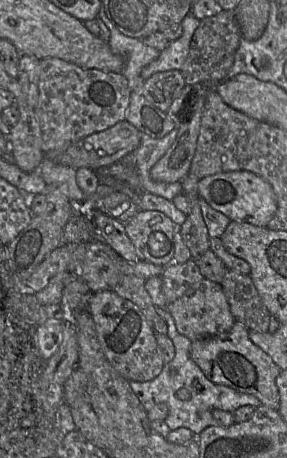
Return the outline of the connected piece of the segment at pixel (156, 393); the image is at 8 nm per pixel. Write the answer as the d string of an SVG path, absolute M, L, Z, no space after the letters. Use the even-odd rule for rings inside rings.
M156 307L156 311L167 324L167 336L173 342L175 356L170 363L164 365L160 375L154 379L146 382L129 381L131 389L147 412L156 404L165 403L168 406L168 415L164 421L169 428L171 430L181 427L187 428L193 432L197 439L204 429L217 425L217 421L212 416L214 409L234 413L236 409L245 405L251 405L255 408L262 405L260 400L253 395L241 393L226 385L210 381L190 356L192 340L178 332L175 321L167 308ZM181 388L186 388L190 391L191 396L188 400L177 398L176 393Z

